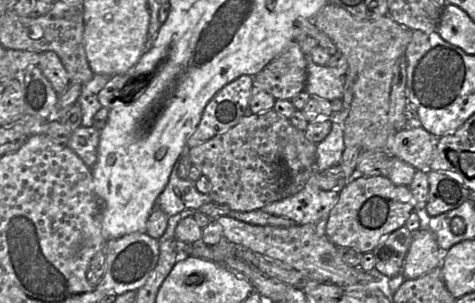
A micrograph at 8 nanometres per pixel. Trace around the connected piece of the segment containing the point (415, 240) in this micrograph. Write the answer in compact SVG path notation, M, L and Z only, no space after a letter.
M422 226L413 233L412 240L402 268L405 280L413 280L423 276L440 266L444 254L437 244L435 235Z

